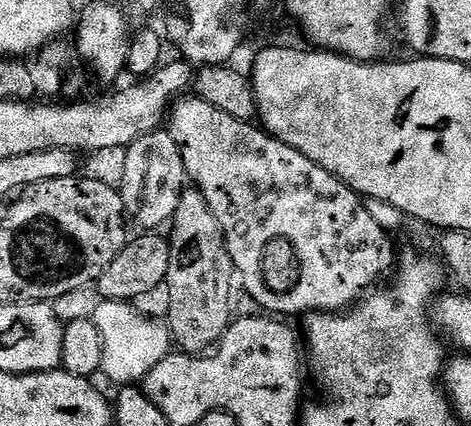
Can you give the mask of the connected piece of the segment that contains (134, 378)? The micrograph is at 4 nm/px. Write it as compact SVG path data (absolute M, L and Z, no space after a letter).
M98 302L98 307L91 312L91 318L95 329L99 329L99 337L103 337L103 361L101 362L100 374L102 376L106 375L111 382L117 383L116 385L137 385L144 380L147 373L151 373L151 369L155 369L155 365L159 365L159 361L163 361L165 356L170 354L171 351L171 336L167 330L166 324L164 322L156 323L153 319L148 319L141 311L136 311L134 304L132 302Z

